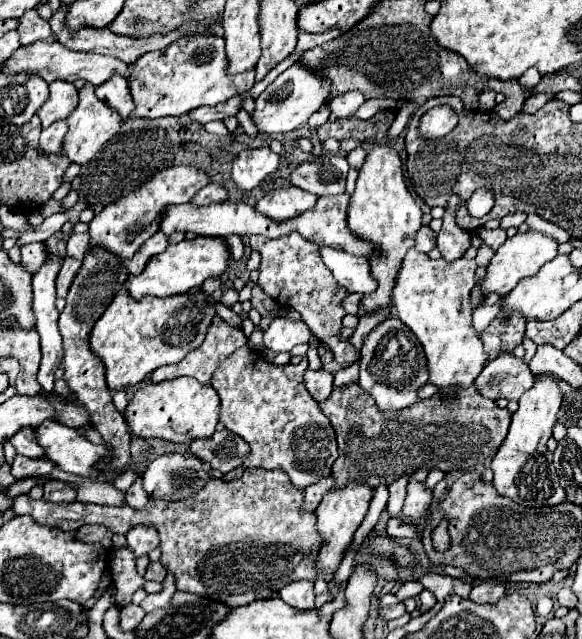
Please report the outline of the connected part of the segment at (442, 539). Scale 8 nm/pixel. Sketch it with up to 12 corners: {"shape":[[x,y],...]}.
{"shape":[[448,523],[432,533],[436,551],[448,549]]}

